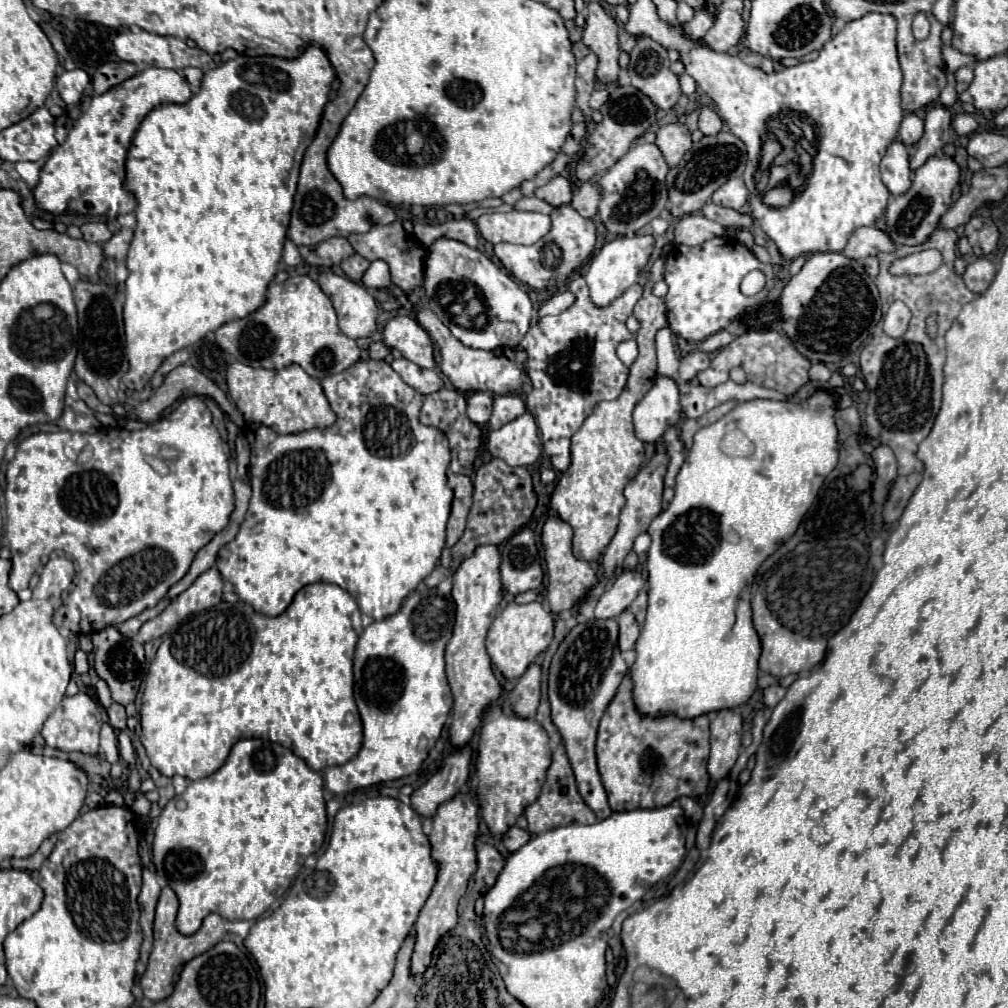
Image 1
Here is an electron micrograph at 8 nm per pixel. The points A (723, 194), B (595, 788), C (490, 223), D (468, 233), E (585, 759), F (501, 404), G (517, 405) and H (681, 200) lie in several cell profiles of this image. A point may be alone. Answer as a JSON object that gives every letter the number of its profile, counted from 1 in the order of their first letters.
{"A":1,"B":2,"C":3,"D":4,"E":2,"F":5,"G":5,"H":6}

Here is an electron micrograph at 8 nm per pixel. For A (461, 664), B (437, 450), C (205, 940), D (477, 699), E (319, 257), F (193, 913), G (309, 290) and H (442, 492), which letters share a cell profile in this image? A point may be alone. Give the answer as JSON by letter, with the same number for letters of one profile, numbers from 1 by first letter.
{"A":1,"B":2,"C":3,"D":1,"E":4,"F":5,"G":6,"H":2}

